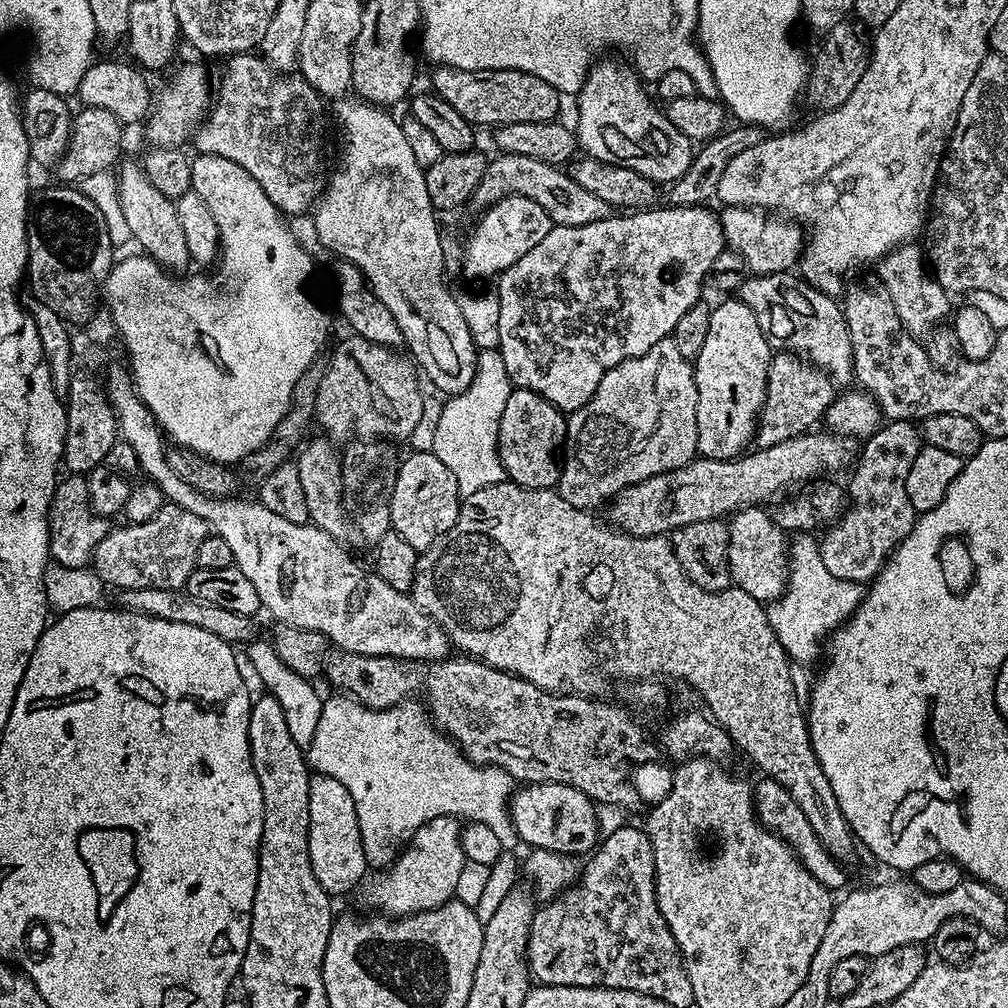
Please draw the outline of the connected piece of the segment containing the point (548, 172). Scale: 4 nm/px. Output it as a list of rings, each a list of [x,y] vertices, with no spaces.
[[[499,153],[497,157],[492,158],[486,170],[482,174],[482,179],[478,182],[478,186],[470,198],[469,205],[477,212],[483,212],[487,208],[492,208],[498,201],[504,200],[508,196],[526,196],[531,201],[537,202],[543,207],[548,217],[551,218],[553,225],[578,226],[586,225],[588,222],[600,221],[604,217],[612,214],[609,204],[602,201],[602,198],[595,197],[594,194],[588,193],[587,189],[583,189],[578,184],[576,178],[568,171],[564,172],[559,165],[546,163],[538,158],[526,156],[524,154]]]

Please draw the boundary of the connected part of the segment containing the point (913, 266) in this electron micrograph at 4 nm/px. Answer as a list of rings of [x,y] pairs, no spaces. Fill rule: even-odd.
[[[916,242],[901,244],[899,248],[894,249],[879,261],[878,268],[880,268],[879,283],[890,294],[894,302],[894,310],[898,310],[898,318],[902,318],[902,326],[912,336],[924,338],[949,319],[948,300],[950,296],[936,281],[935,275],[926,263],[925,249],[921,245],[919,248],[918,245],[919,243]]]

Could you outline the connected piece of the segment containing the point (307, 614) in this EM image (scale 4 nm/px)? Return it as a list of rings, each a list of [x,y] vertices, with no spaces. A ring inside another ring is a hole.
[[[160,462],[153,470],[150,480],[162,490],[167,503],[198,514],[215,535],[221,536],[230,545],[233,565],[242,570],[254,590],[258,590],[260,607],[273,616],[273,621],[302,630],[321,632],[339,651],[353,652],[359,656],[393,656],[396,660],[409,662],[435,662],[449,655],[450,641],[442,626],[426,615],[412,601],[409,593],[394,590],[394,586],[382,582],[382,578],[378,578],[374,570],[368,569],[367,572],[340,545],[343,543],[337,537],[326,534],[326,530],[316,524],[290,522],[255,499],[236,500],[237,498],[208,496],[194,490],[190,482],[182,482],[182,478],[178,478],[178,474],[174,474],[174,470],[170,470],[166,462]]]

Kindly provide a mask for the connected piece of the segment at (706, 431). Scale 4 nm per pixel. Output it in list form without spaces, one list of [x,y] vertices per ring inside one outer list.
[[[732,298],[712,308],[706,343],[694,361],[698,386],[696,451],[703,459],[731,460],[753,443],[773,355],[774,349],[766,342],[766,334],[762,334],[762,326],[758,326],[750,306]]]

